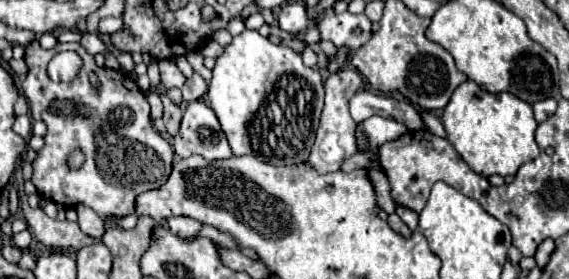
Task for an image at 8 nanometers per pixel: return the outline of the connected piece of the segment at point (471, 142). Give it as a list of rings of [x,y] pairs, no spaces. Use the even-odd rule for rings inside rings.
[[[467,80],[453,92],[441,120],[451,146],[459,152],[467,166],[483,178],[493,174],[513,176],[525,162],[539,156],[539,146],[535,142],[537,122],[533,118],[533,110],[527,102],[509,92],[491,94],[473,80]]]

